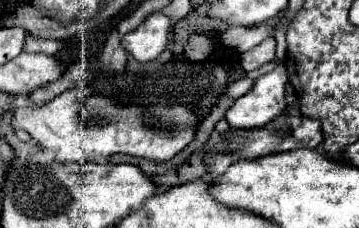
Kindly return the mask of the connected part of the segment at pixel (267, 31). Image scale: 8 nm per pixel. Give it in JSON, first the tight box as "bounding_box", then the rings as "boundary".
{"bounding_box":[223,25,275,53],"boundary":[[[257,25],[257,27],[229,27],[223,33],[223,43],[237,49],[239,53],[245,53],[253,47],[257,47],[267,37],[273,37],[275,29],[269,25]]]}

